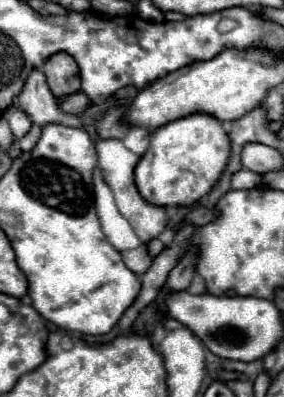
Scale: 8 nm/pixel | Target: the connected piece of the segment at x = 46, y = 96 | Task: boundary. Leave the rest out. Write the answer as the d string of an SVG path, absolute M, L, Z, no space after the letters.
M33 69L19 93L19 107L27 111L33 123L47 125L47 123L61 123L67 127L83 127L81 119L77 115L67 115L65 111L59 111L59 105L55 103L55 97L47 85L45 73L39 69Z

